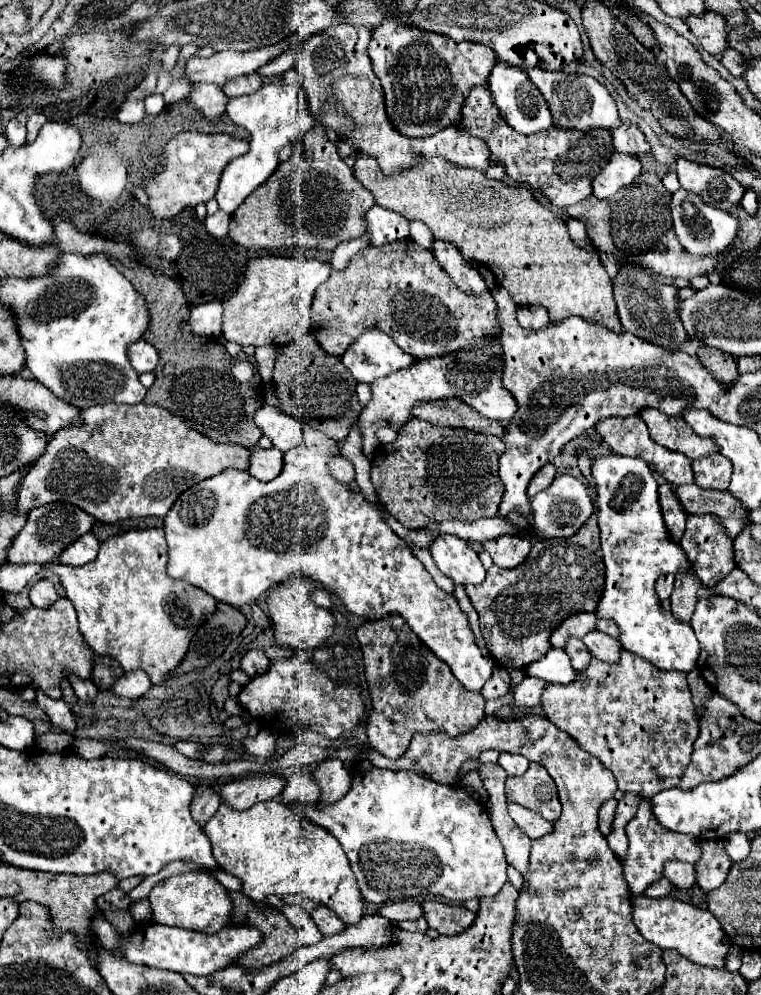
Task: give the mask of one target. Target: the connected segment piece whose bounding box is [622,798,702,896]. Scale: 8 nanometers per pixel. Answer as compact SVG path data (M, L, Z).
M642 800L638 806L636 816L626 824L626 836L628 836L628 856L622 862L624 864L624 878L628 882L628 888L632 896L644 894L644 890L658 878L662 878L662 866L666 860L682 860L682 862L696 862L702 856L700 840L694 840L694 836L686 836L674 830L664 828L654 812L650 800Z

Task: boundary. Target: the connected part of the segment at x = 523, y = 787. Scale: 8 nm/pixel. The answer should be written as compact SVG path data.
M530 762L528 772L522 776L508 776L506 798L538 812L548 822L556 822L562 810L556 784L550 774L542 772L542 764L538 762Z

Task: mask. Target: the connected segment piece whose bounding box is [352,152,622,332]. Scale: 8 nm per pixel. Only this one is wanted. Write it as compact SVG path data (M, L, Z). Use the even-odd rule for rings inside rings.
M358 152L352 170L356 180L374 194L378 206L400 212L402 216L406 216L406 220L424 222L432 230L436 240L452 244L468 260L486 264L486 268L496 276L498 284L502 284L510 292L516 304L544 306L550 314L550 320L584 316L612 328L614 332L622 332L612 296L612 282L600 262L600 252L596 248L578 246L570 238L566 222L554 210L540 204L528 188L512 186L502 180L492 180L482 170L458 166L438 156L418 158L410 168L386 176L382 174L382 168L378 166L378 160L374 156Z

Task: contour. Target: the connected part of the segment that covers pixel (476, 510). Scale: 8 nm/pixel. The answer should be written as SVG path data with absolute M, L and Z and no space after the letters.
M412 418L404 432L392 444L380 444L372 458L372 484L386 510L406 528L420 530L426 524L442 520L476 522L498 514L502 500L502 482L498 476L498 458L504 454L504 442L496 436L482 436L462 428L440 428L426 420Z

